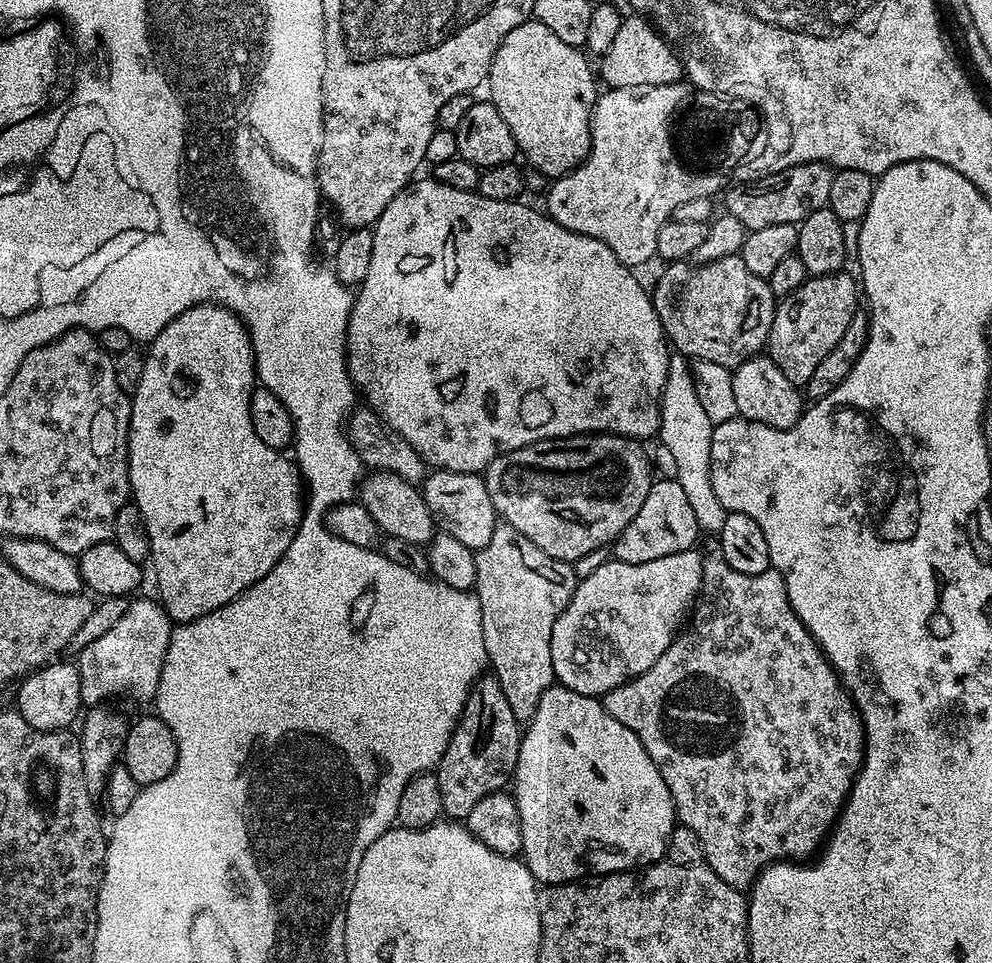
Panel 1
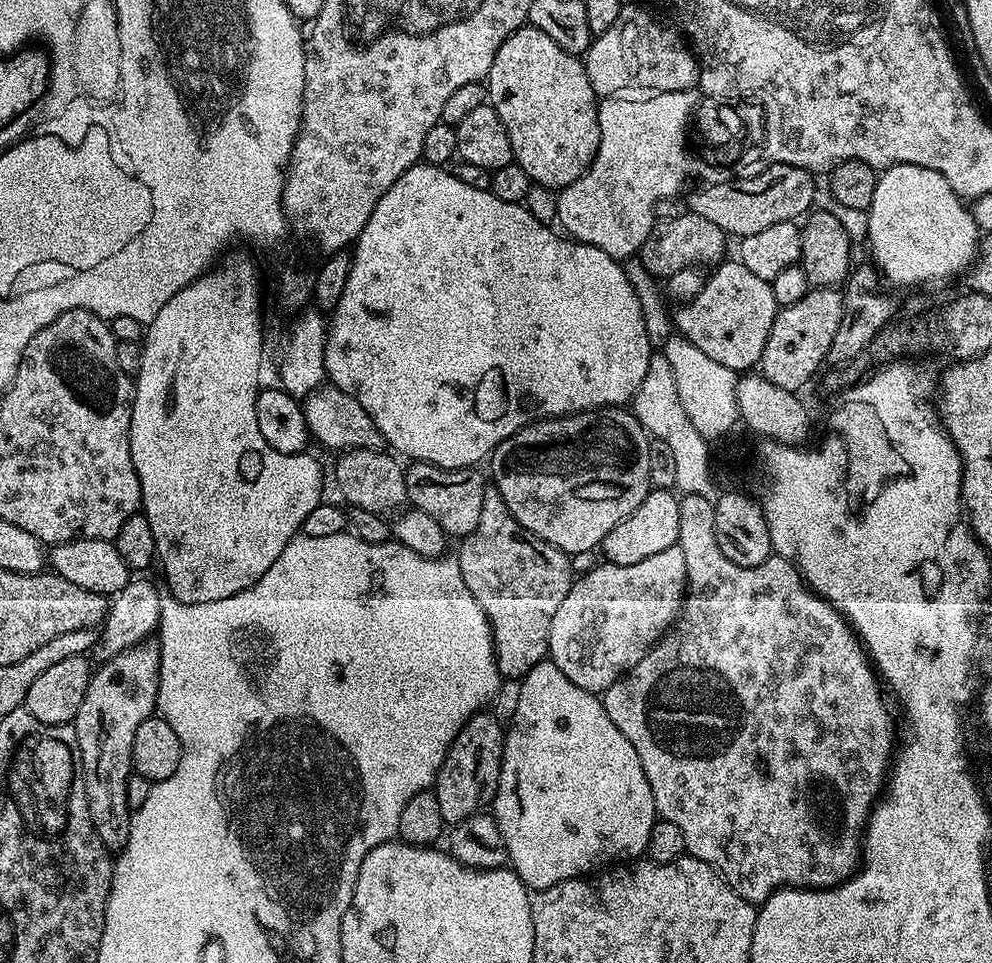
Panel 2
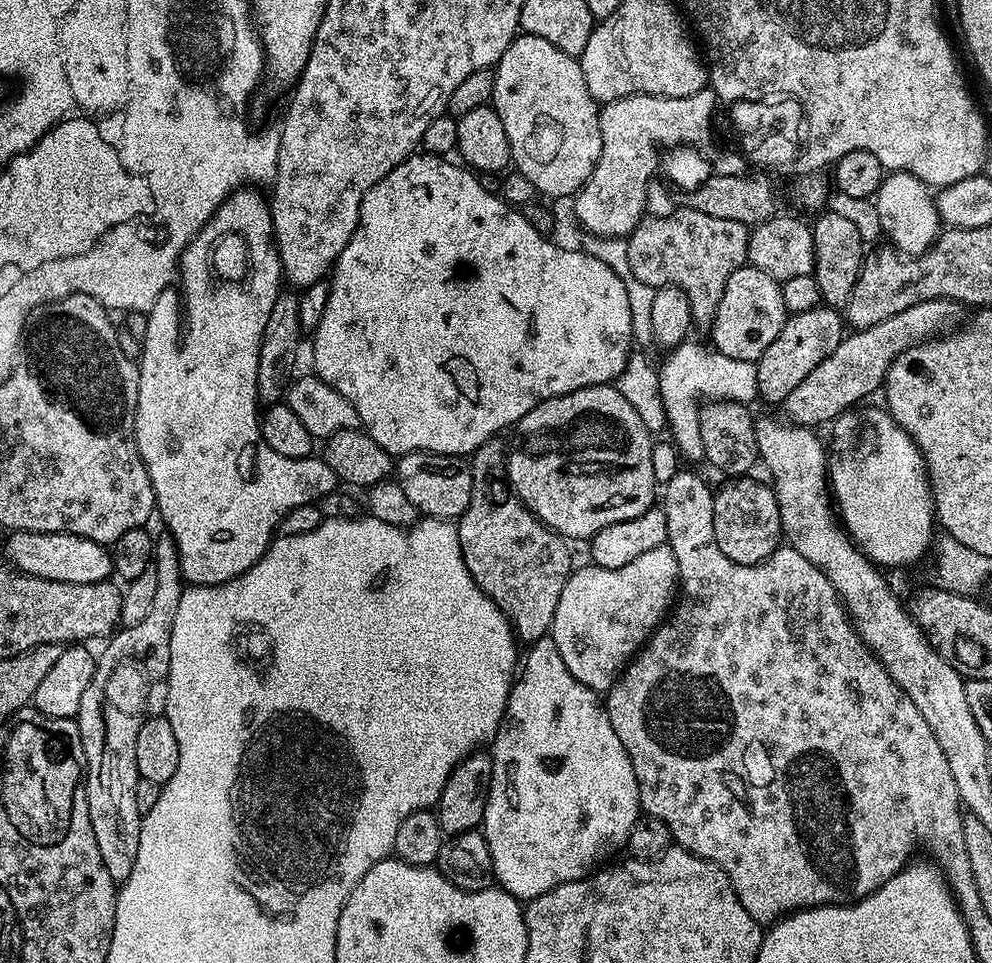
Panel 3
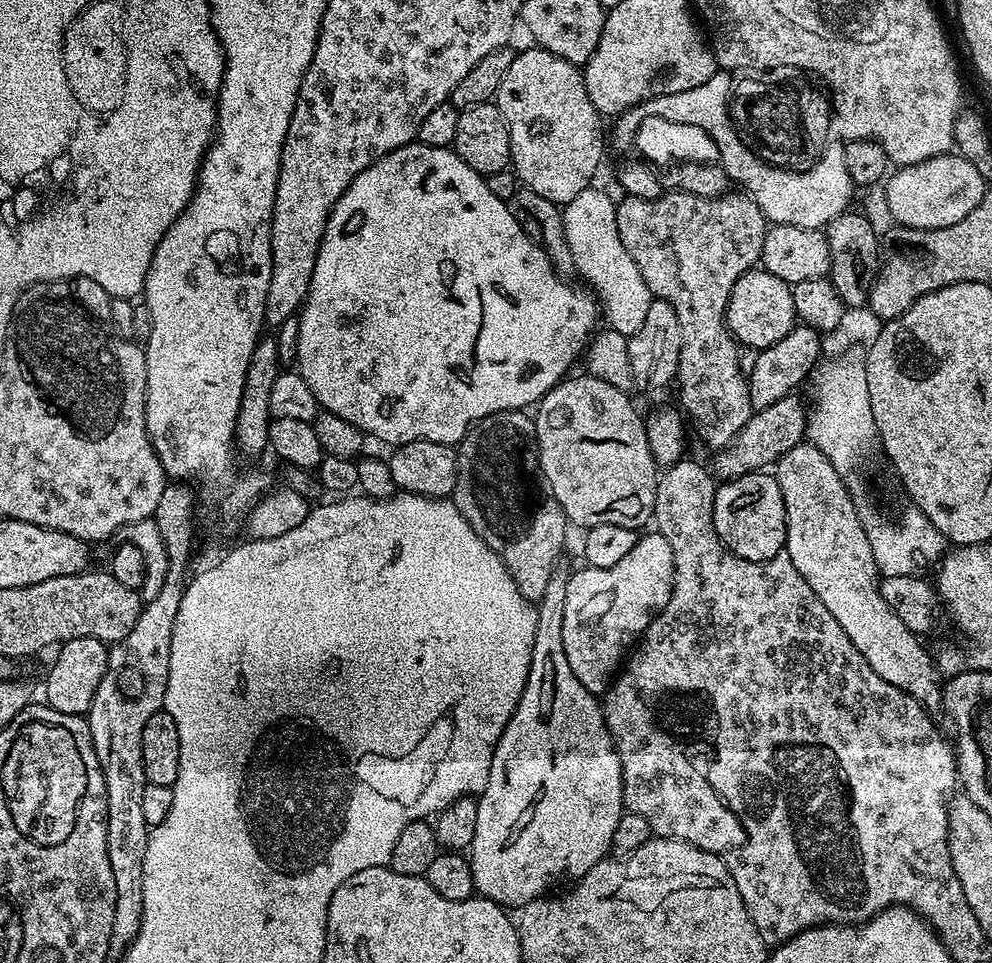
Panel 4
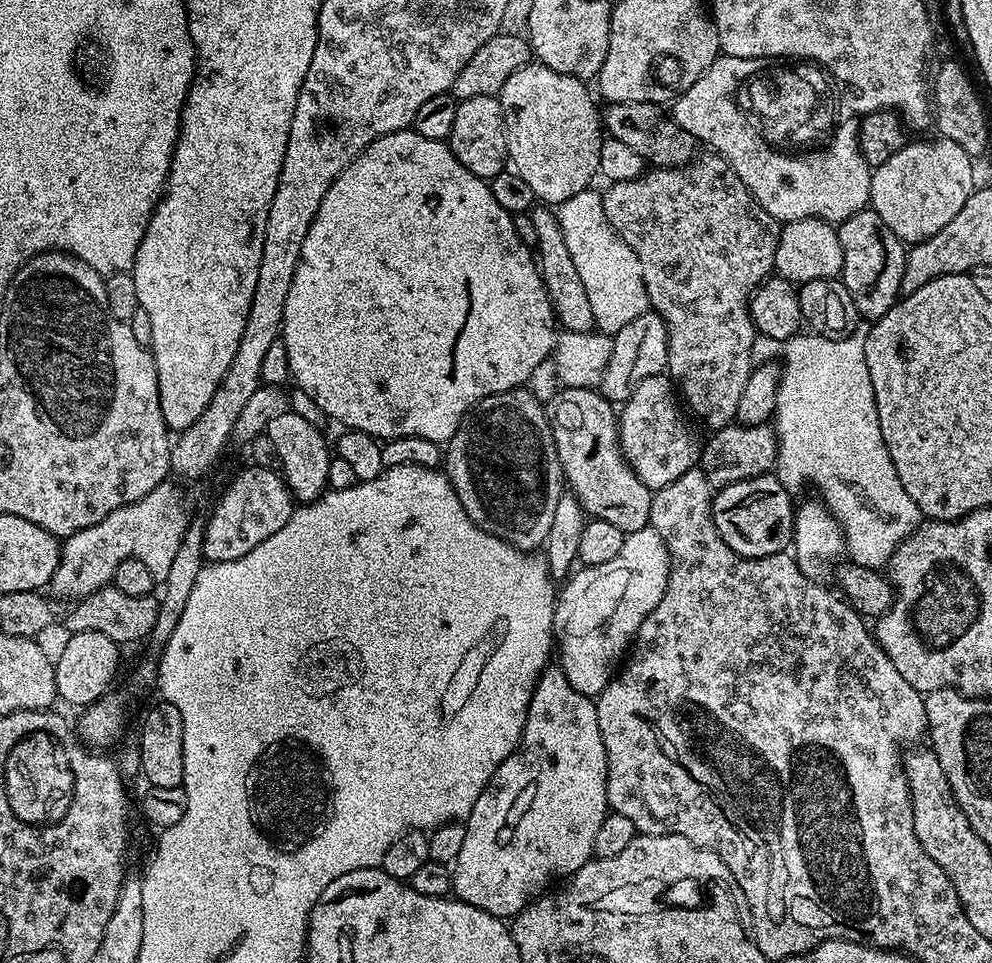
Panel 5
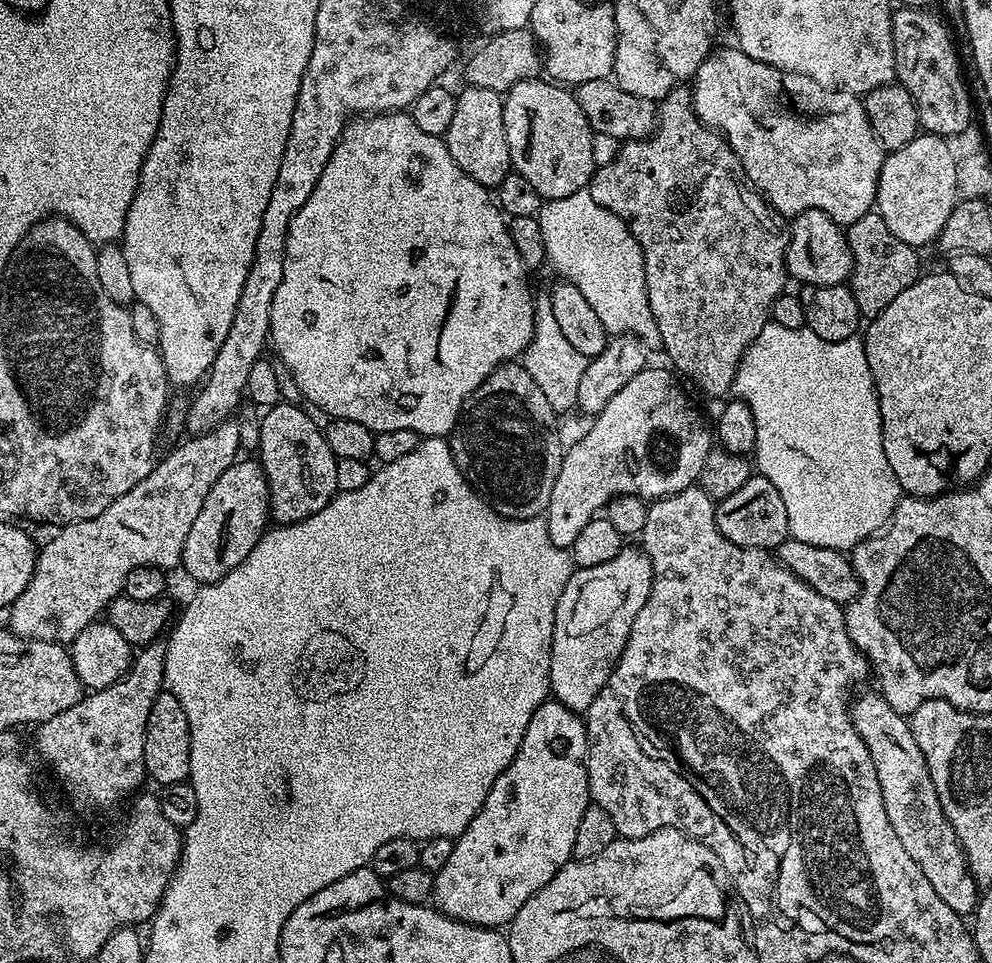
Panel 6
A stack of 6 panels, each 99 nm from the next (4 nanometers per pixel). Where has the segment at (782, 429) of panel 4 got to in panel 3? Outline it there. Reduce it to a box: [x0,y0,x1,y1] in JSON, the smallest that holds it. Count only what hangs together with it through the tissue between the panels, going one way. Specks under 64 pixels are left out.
[782,300,962,429]

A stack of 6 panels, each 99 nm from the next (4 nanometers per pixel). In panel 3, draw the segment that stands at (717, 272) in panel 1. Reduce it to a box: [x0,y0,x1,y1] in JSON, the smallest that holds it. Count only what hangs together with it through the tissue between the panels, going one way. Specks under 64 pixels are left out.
[710,266,790,360]

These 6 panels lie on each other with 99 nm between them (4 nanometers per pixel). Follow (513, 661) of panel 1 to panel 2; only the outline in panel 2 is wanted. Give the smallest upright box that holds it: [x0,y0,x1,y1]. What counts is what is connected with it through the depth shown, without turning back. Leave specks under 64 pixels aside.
[458,486,574,678]

